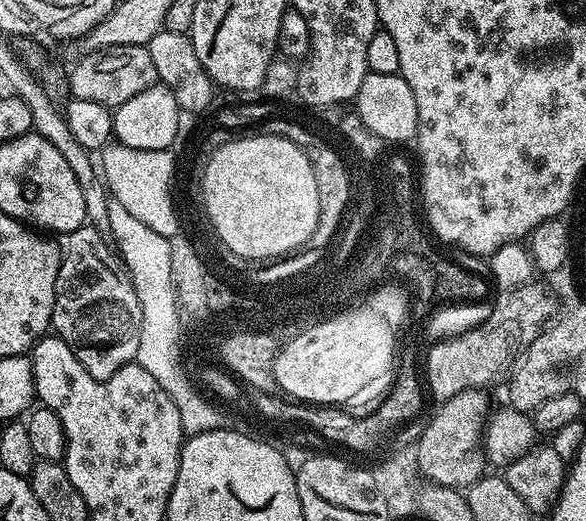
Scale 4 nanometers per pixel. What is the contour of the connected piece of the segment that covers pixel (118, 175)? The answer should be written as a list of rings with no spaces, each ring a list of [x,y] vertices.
[[[110,142],[100,149],[99,172],[104,179],[104,184],[108,189],[108,195],[114,200],[118,200],[130,214],[135,214],[139,222],[144,225],[150,224],[158,232],[171,233],[174,230],[173,214],[169,210],[169,200],[166,200],[166,181],[175,173],[173,166],[174,153],[169,150],[135,150],[131,146],[123,146],[116,142]]]

